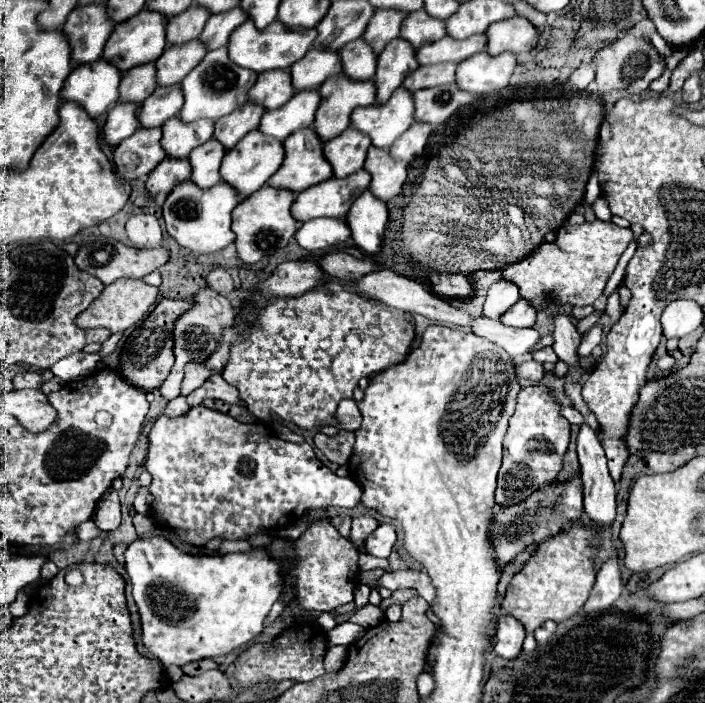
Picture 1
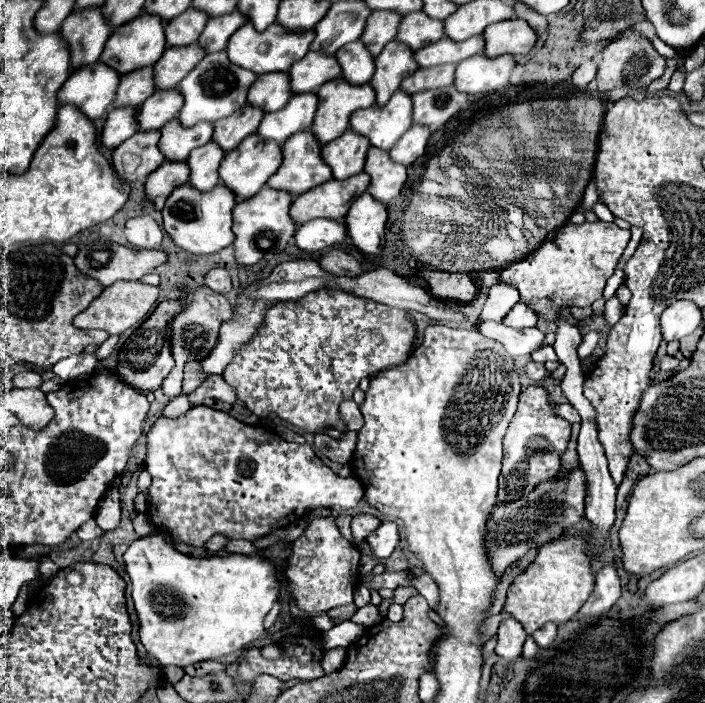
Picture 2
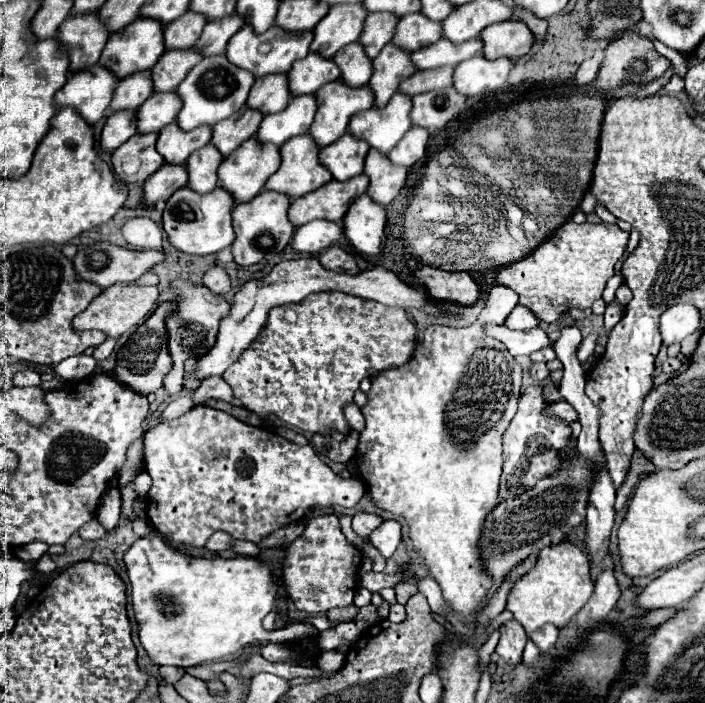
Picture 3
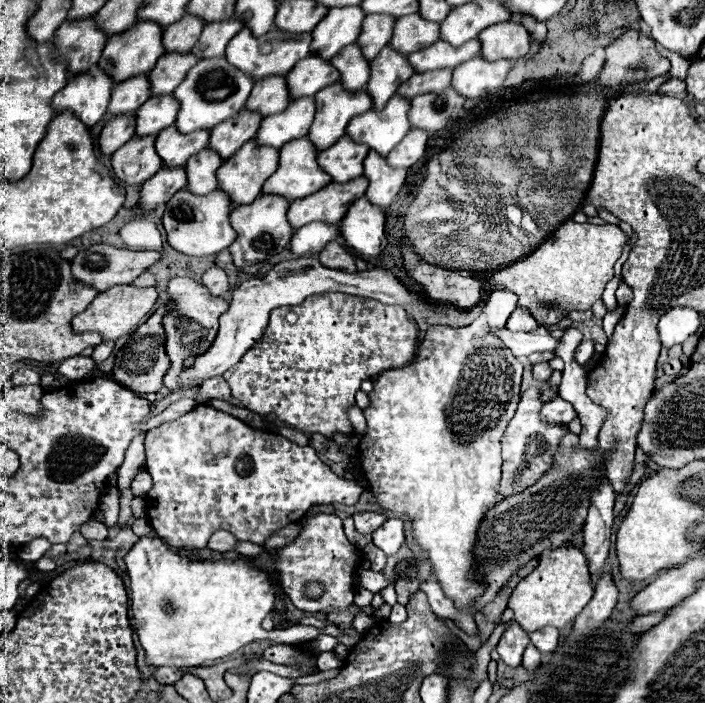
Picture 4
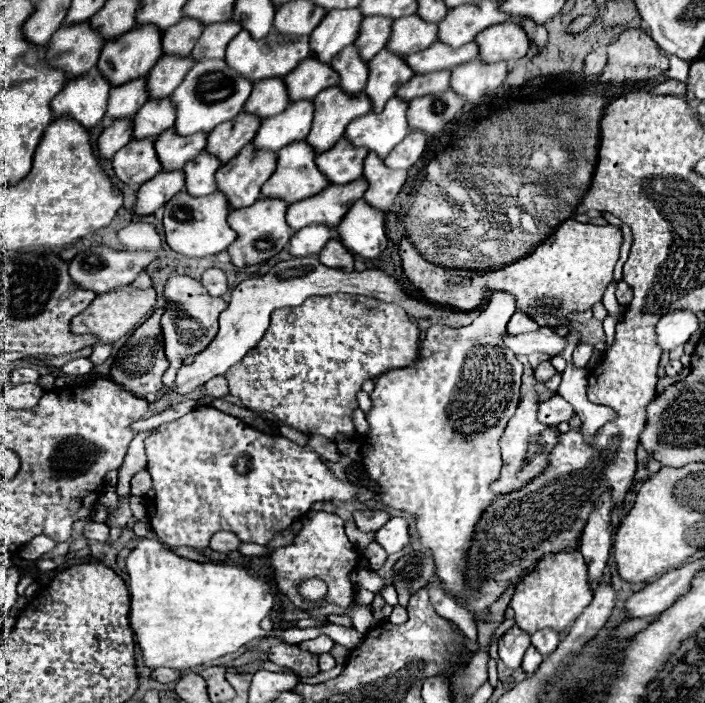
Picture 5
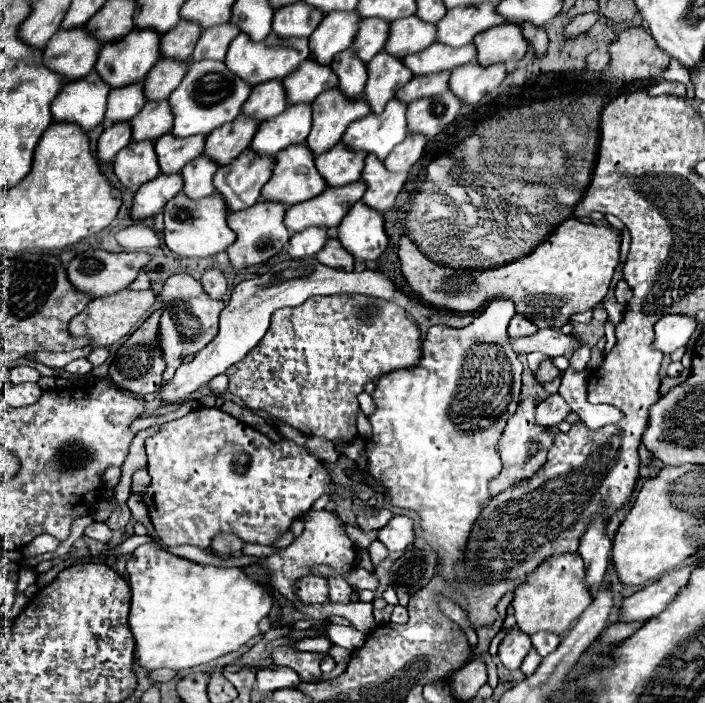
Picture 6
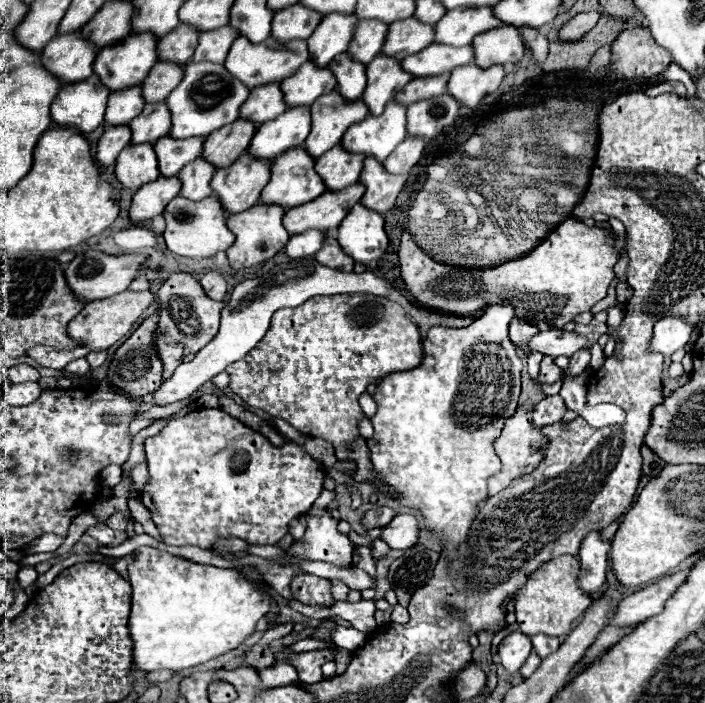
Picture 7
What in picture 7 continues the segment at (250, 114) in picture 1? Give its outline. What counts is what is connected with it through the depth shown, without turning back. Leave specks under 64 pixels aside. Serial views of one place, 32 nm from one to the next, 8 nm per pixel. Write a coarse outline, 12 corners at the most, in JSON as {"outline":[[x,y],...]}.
{"outline":[[238,118],[204,140],[202,158],[232,166],[250,146],[256,126]]}

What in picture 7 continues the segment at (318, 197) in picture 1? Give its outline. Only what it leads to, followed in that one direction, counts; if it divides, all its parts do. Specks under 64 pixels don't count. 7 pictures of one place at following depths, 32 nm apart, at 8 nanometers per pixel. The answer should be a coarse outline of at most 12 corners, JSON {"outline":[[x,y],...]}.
{"outline":[[364,186],[330,190],[284,214],[290,234],[338,228]]}

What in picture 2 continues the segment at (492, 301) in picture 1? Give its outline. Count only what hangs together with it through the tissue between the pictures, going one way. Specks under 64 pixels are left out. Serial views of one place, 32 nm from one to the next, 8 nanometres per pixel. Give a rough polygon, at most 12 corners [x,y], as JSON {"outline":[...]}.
{"outline":[[494,284],[480,318],[502,320],[518,302],[512,286]]}

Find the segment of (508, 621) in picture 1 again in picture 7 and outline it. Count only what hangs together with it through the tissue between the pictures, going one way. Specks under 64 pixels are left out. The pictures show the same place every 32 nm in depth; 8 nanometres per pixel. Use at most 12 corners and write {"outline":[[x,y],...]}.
{"outline":[[508,634],[500,646],[500,664],[518,672],[532,652],[530,638]]}

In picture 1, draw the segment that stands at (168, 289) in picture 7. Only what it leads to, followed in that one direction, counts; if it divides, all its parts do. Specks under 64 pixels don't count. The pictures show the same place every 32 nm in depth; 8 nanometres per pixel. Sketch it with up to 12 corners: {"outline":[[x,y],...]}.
{"outline":[[210,288],[192,296],[174,324],[176,364],[160,386],[166,400],[180,396],[188,362],[204,362],[224,326],[230,302]]}

